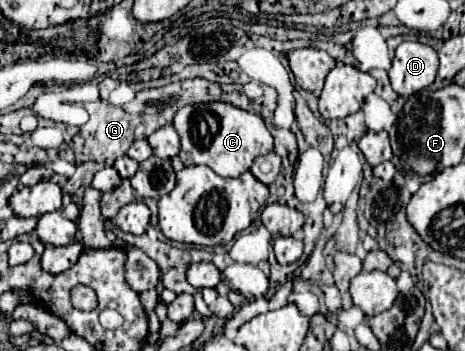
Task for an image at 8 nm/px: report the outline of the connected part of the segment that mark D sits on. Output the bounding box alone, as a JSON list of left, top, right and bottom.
[388,41,438,95]

